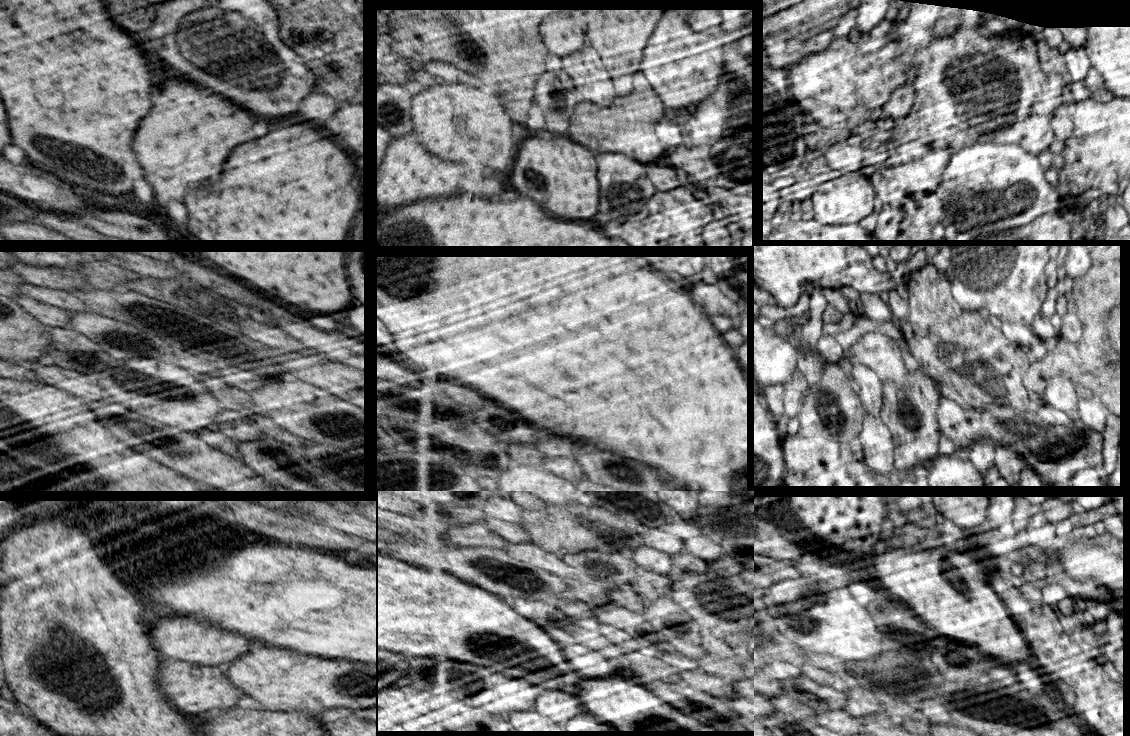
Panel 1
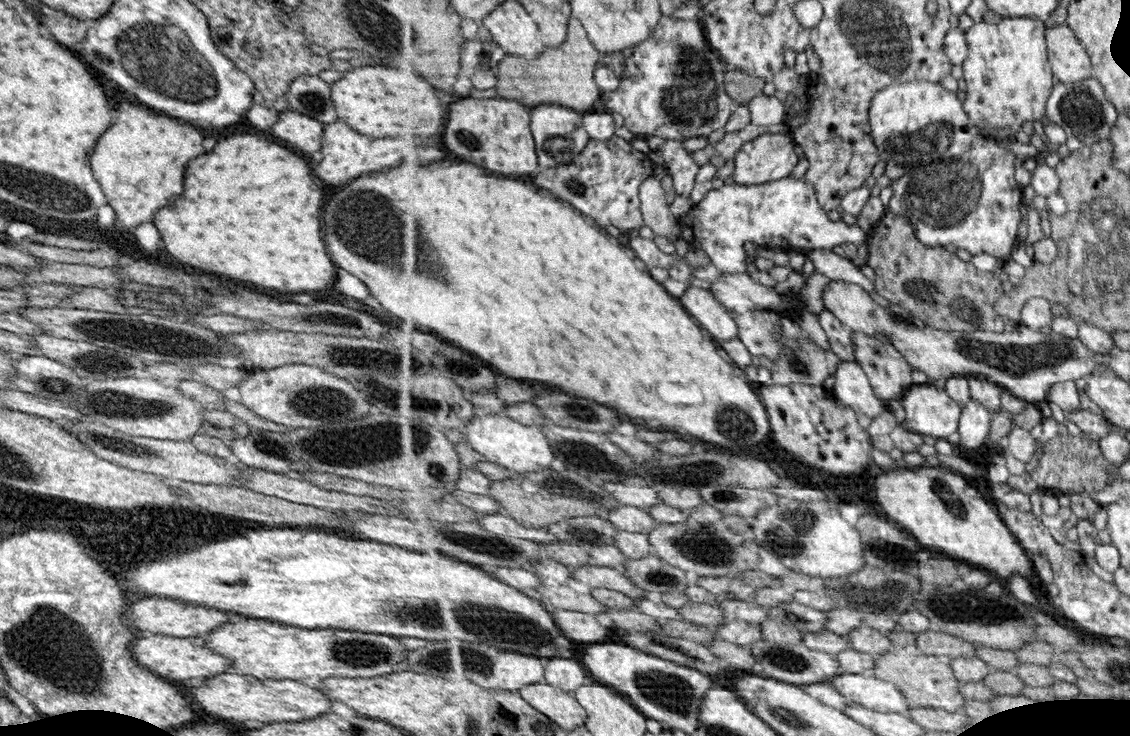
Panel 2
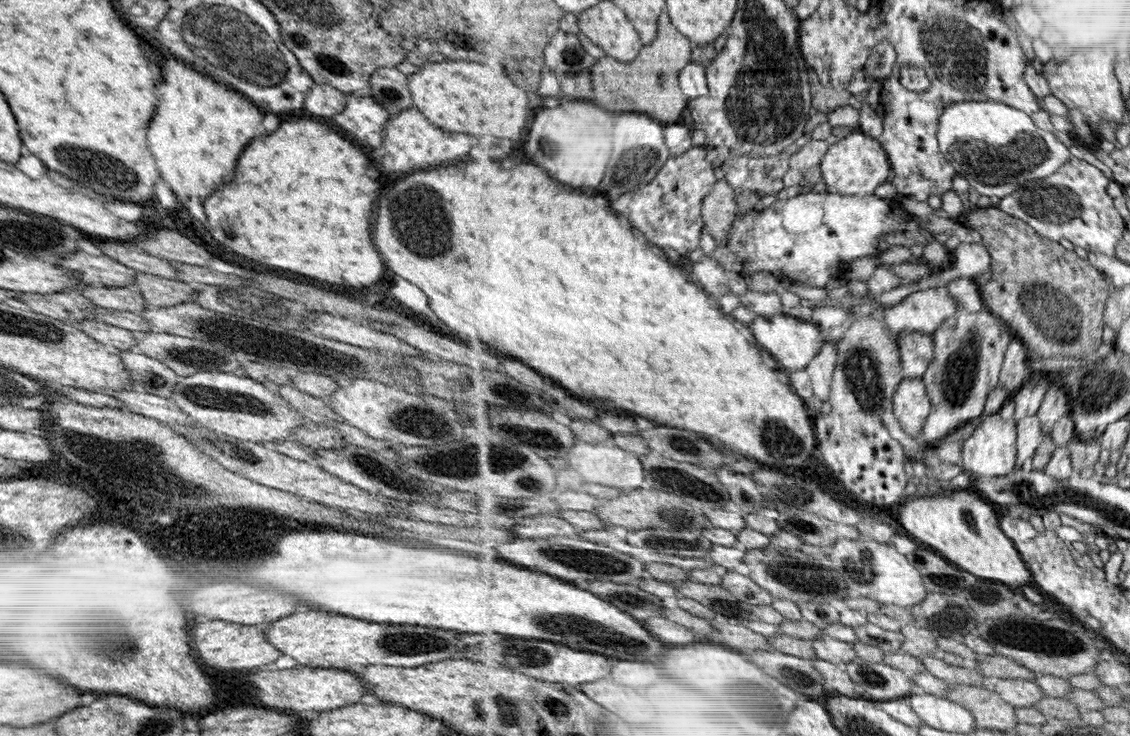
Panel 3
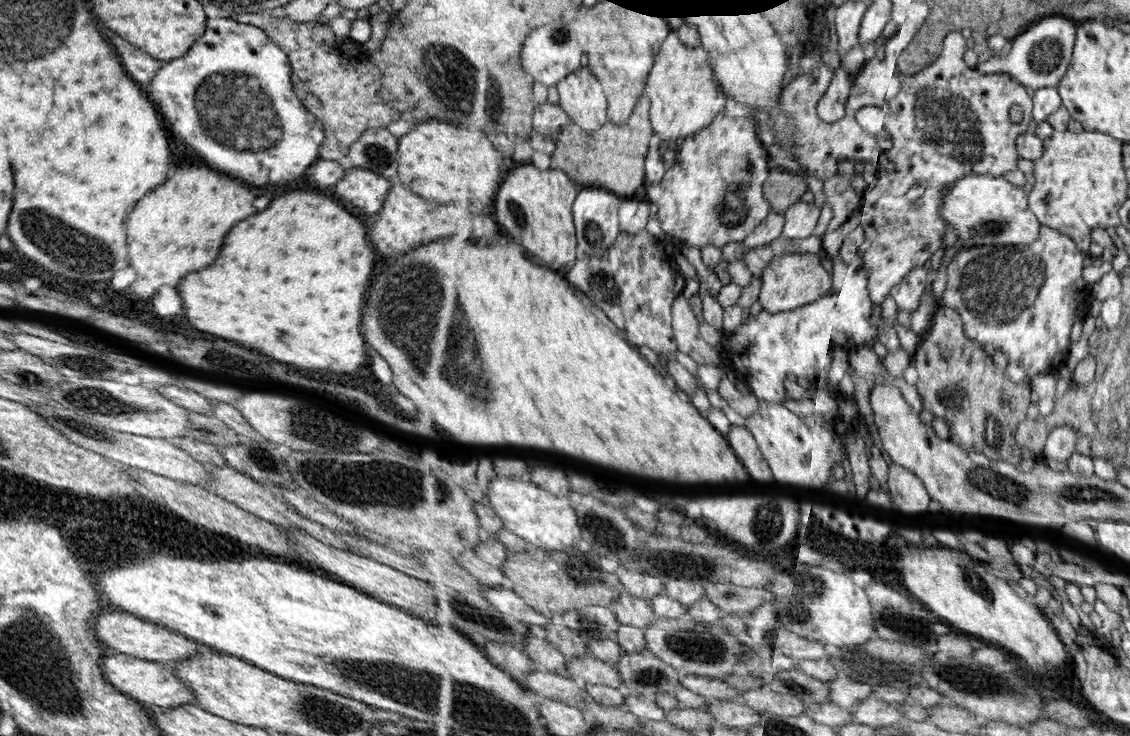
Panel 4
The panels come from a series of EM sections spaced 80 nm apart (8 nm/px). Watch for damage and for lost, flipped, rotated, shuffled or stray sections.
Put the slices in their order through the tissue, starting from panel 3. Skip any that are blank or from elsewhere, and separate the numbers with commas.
3, 1, 2, 4

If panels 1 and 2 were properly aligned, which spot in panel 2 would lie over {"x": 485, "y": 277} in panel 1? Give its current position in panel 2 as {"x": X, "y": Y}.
{"x": 442, "y": 227}

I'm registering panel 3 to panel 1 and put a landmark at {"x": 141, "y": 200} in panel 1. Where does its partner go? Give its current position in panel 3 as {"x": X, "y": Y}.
{"x": 169, "y": 212}

